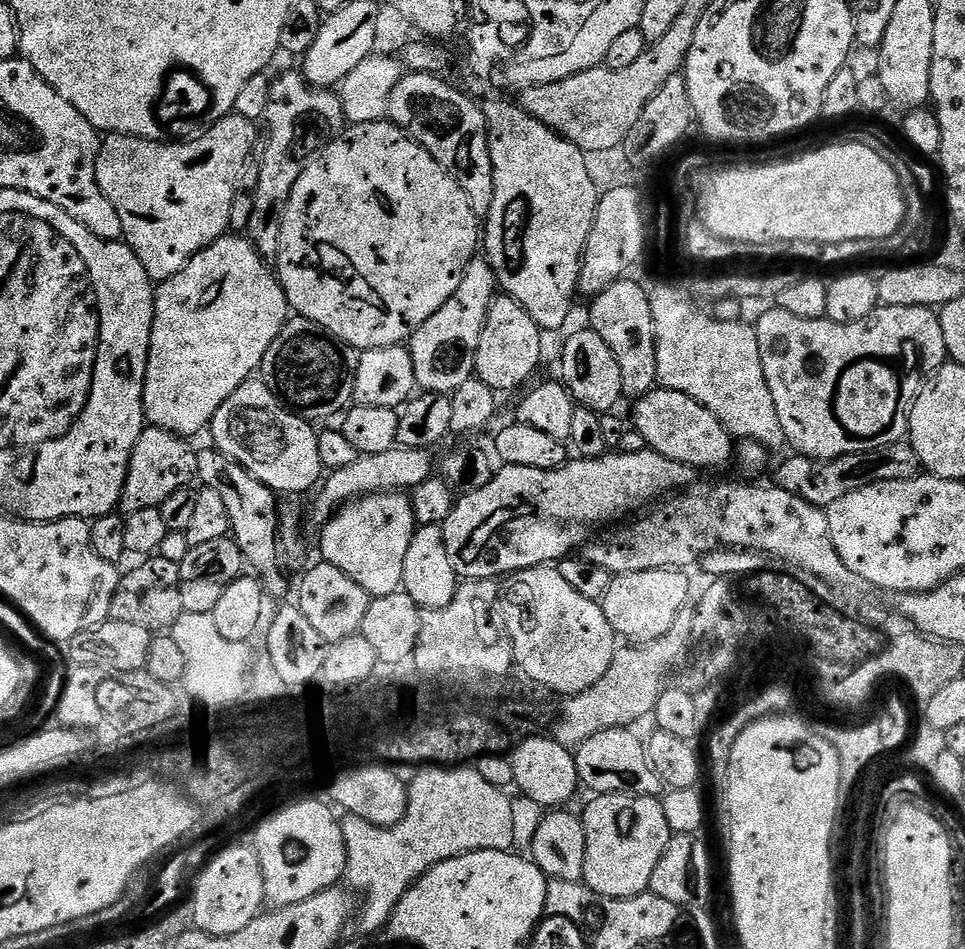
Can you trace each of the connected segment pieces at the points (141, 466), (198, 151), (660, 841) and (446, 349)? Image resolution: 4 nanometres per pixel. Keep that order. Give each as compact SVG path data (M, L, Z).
M145 427L130 454L130 466L120 495L118 508L124 516L138 514L138 510L159 508L174 490L187 488L197 479L197 449L188 444L191 443L185 437L176 436L164 428Z
M233 114L219 120L209 132L194 140L165 142L109 135L101 143L100 153L96 155L98 186L102 194L106 194L110 206L118 210L118 218L122 218L123 239L138 254L152 281L174 278L194 254L206 250L206 246L229 231L230 206L240 186L240 175L246 166L246 158L258 148L256 128L253 121Z
M596 794L582 811L586 830L586 866L583 883L590 890L606 898L630 898L649 891L654 866L662 858L673 833L666 822L663 803L655 796L629 796L627 794Z
M484 258L472 260L470 266L466 266L466 274L462 274L458 290L450 294L450 302L426 318L417 332L412 333L410 351L417 389L451 394L462 382L475 377L478 342L482 342L486 314L490 314L490 306L497 295L498 285L491 264Z

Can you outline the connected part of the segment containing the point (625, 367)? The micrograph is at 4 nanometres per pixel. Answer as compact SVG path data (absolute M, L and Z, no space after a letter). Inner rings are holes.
M623 278L615 280L613 284L609 284L605 292L600 292L591 301L592 304L592 324L591 331L598 334L598 338L602 338L602 342L606 342L606 346L610 346L610 350L614 354L614 358L618 358L618 370L622 374L622 390L624 396L629 401L635 402L641 396L651 392L658 384L658 354L656 353L656 327L654 326L654 318L651 314L651 302L649 293L640 285L634 282L626 281Z

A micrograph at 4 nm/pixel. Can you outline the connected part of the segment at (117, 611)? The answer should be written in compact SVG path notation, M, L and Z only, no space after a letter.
M159 554L153 555L151 558L141 559L139 563L137 568L130 569L128 573L125 571L121 575L118 590L114 590L111 619L118 622L131 622L133 626L142 626L153 634L160 634L171 629L173 622L184 611L182 590L180 589L180 566L179 563L167 561Z

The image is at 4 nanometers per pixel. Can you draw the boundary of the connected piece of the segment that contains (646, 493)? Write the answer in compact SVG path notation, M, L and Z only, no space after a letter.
M651 450L638 454L605 454L597 460L572 458L562 467L550 470L506 464L491 482L482 486L482 490L463 493L457 499L454 510L450 510L450 518L446 518L442 525L446 554L450 554L450 562L461 581L496 580L523 568L552 566L589 543L593 535L591 524L616 520L634 511L639 504L651 505L677 490L687 488L697 476L697 469L690 465L680 464Z

